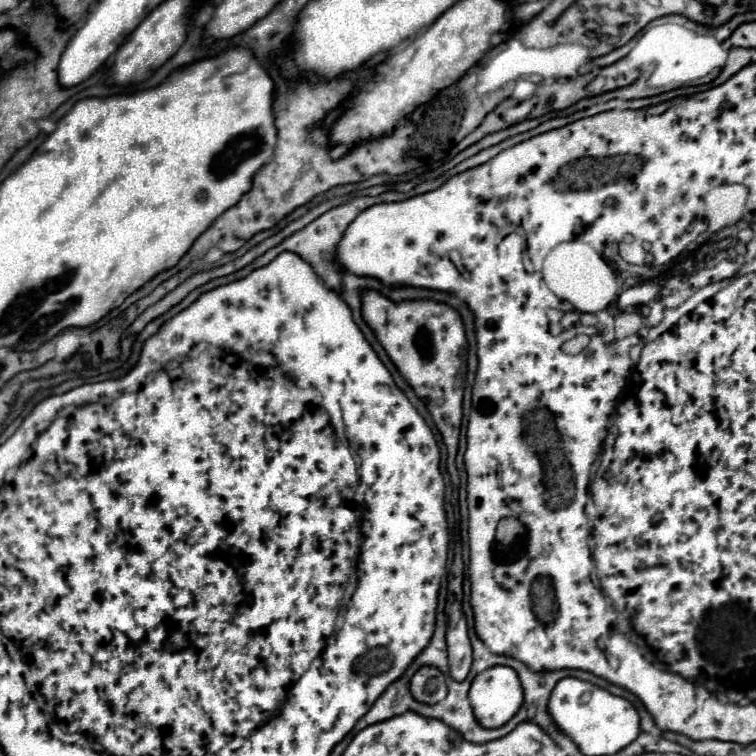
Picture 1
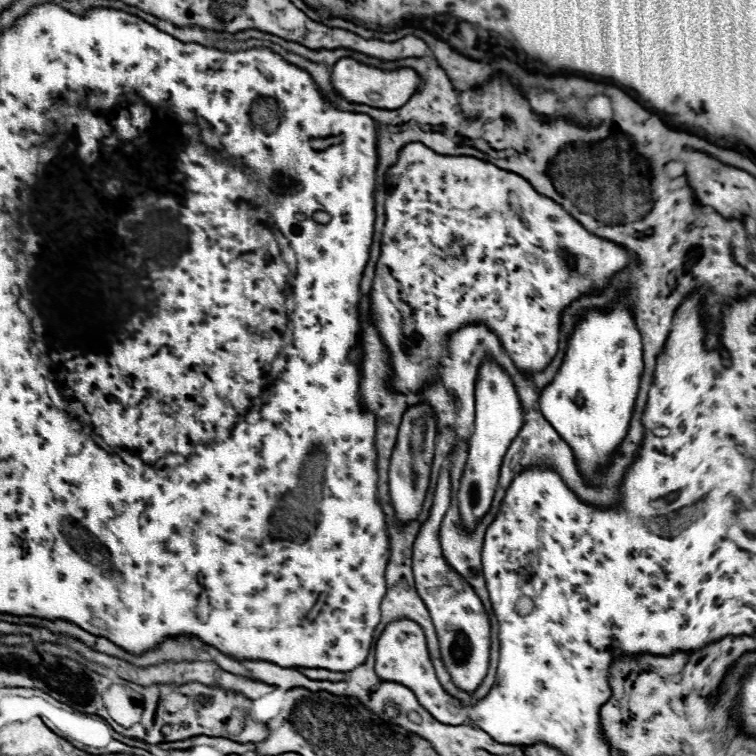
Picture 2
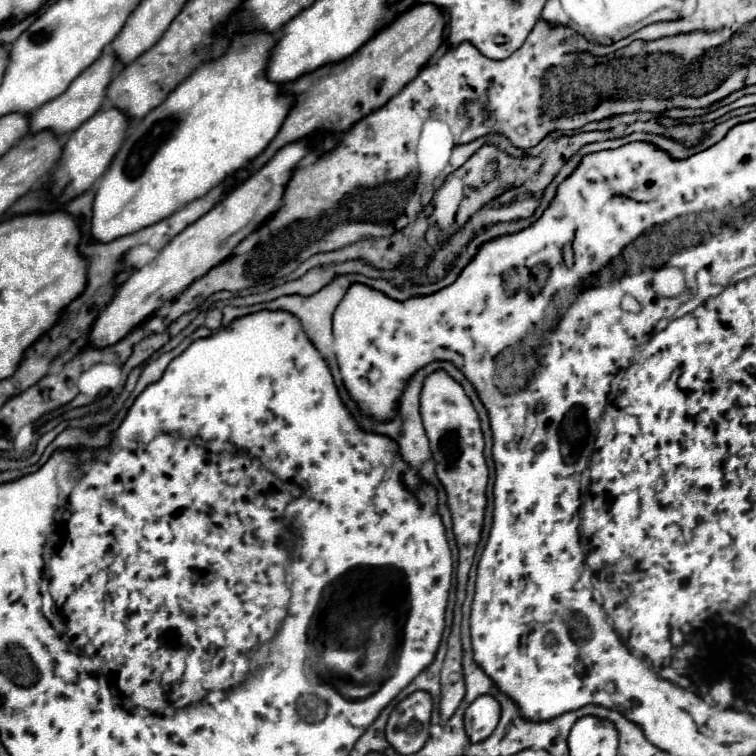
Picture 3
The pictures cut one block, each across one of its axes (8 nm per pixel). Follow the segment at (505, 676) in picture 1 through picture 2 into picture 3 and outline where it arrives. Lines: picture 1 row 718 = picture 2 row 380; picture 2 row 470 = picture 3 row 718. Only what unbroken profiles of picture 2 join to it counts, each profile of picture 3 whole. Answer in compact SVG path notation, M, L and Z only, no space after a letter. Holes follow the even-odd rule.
M492 696L476 698L464 712L464 726L468 738L476 744L486 740L500 720L500 704Z

